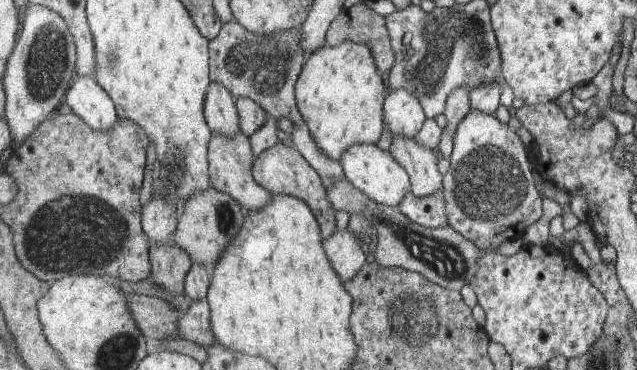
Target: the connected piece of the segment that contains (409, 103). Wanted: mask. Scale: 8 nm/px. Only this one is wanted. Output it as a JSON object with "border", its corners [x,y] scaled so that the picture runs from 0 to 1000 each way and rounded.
{"border":[[[639,238],[612,249],[603,297],[603,322],[617,370],[653,373],[670,319],[661,270]]]}

